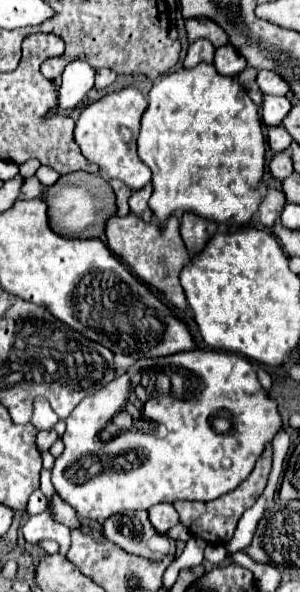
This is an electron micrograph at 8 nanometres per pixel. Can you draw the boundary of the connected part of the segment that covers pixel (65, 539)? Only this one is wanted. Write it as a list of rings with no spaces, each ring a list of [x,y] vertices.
[[[45,511],[41,515],[29,517],[23,525],[23,537],[27,543],[39,543],[43,539],[53,539],[59,543],[59,553],[67,553],[71,545],[71,527],[53,521],[51,513]]]

